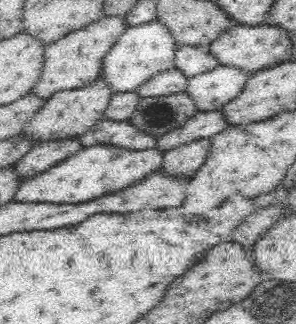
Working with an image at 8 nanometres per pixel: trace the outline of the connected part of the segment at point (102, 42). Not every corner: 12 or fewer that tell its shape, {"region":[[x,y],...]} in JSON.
{"region":[[104,16],[47,45],[31,92],[47,100],[98,79],[127,28]]}

